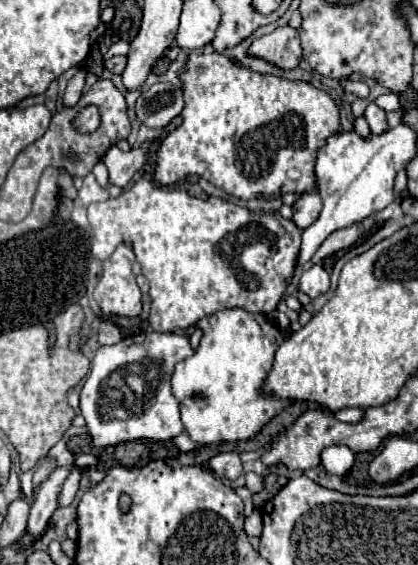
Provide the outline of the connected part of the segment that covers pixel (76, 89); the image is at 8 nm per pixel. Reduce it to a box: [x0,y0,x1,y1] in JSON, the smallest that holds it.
[63,71,85,107]

